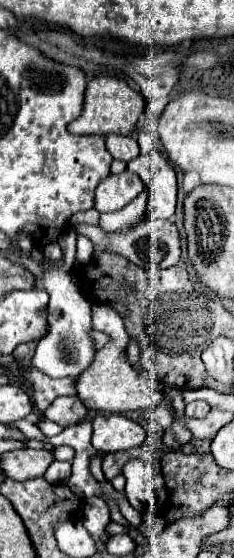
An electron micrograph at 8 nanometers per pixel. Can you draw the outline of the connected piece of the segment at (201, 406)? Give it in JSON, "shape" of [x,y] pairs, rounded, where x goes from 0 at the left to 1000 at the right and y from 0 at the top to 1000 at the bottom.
{"shape":[[[825,719],[825,722],[799,726],[791,744],[799,744],[799,747],[842,747],[842,751],[859,751],[859,747],[876,747],[893,737],[902,737],[902,729],[893,729],[885,719]]]}

